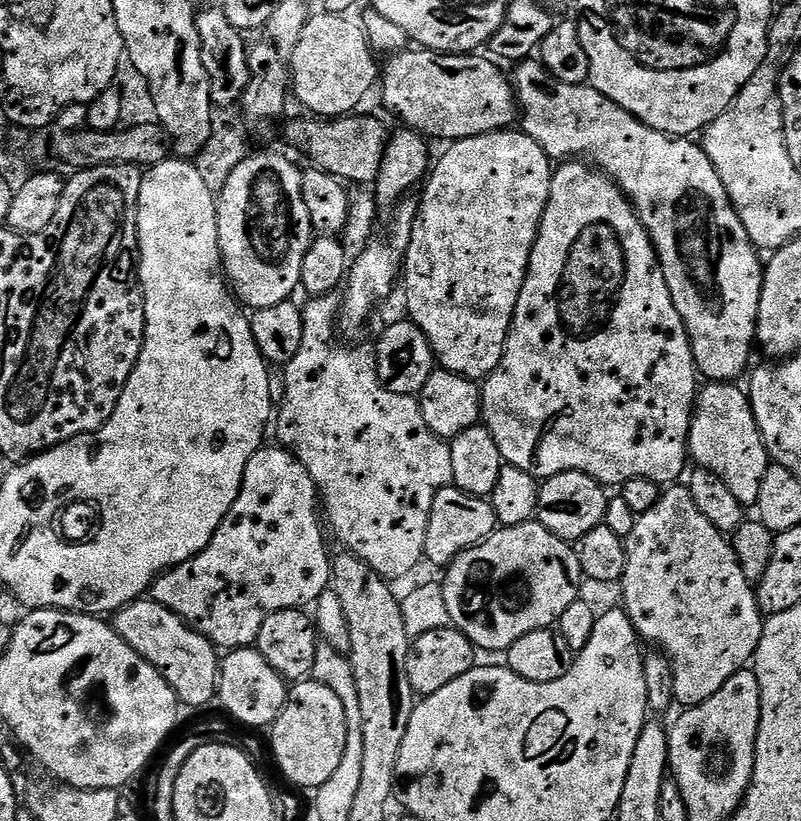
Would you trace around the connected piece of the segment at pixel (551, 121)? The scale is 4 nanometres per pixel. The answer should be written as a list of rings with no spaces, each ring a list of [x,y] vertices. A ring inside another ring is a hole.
[[[539,59],[521,60],[515,68],[516,73],[511,73],[510,79],[516,90],[519,127],[542,146],[549,160],[583,158],[623,190],[656,248],[666,286],[670,286],[670,298],[674,298],[674,307],[682,314],[688,331],[697,373],[708,382],[739,381],[739,376],[749,371],[748,359],[757,343],[756,323],[765,265],[703,147],[695,139],[667,136],[646,126],[588,84],[558,82]]]

